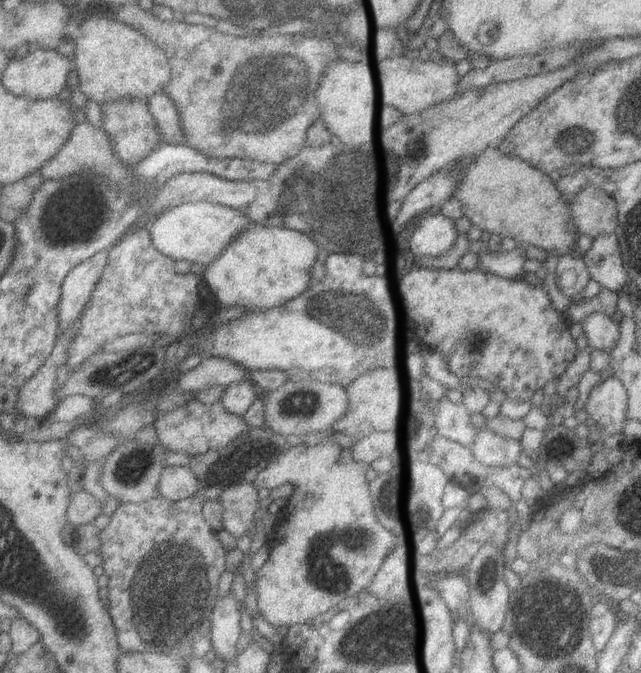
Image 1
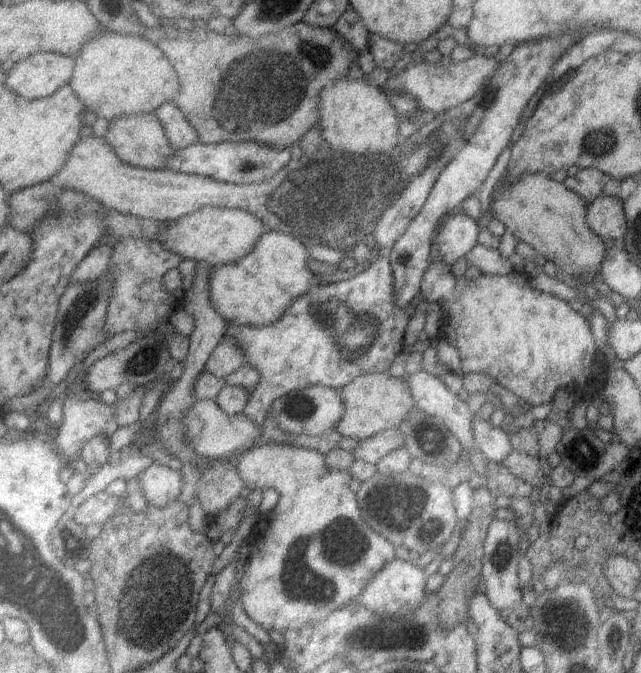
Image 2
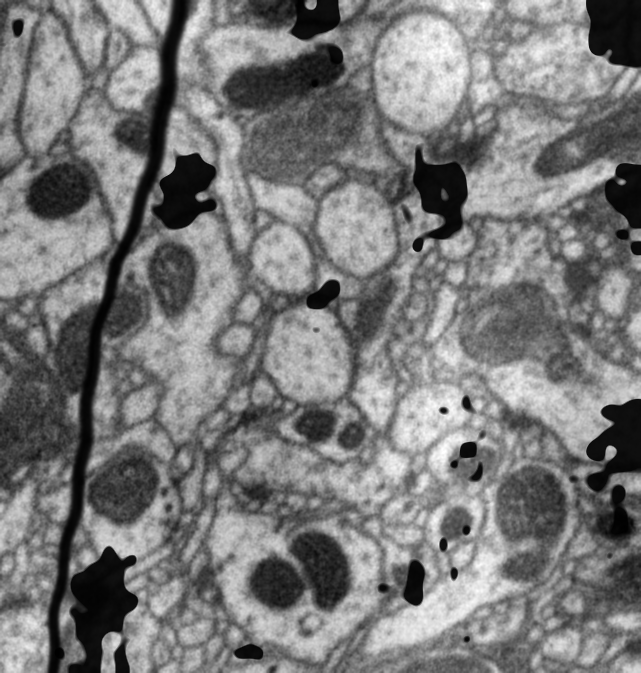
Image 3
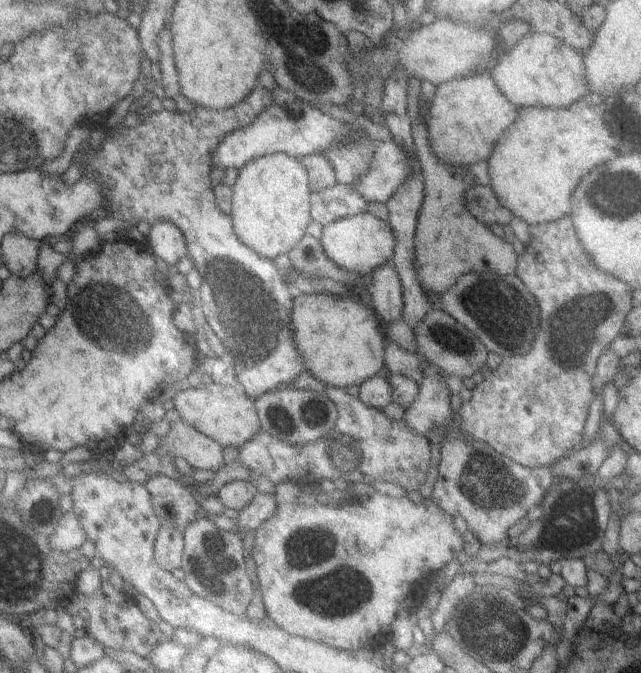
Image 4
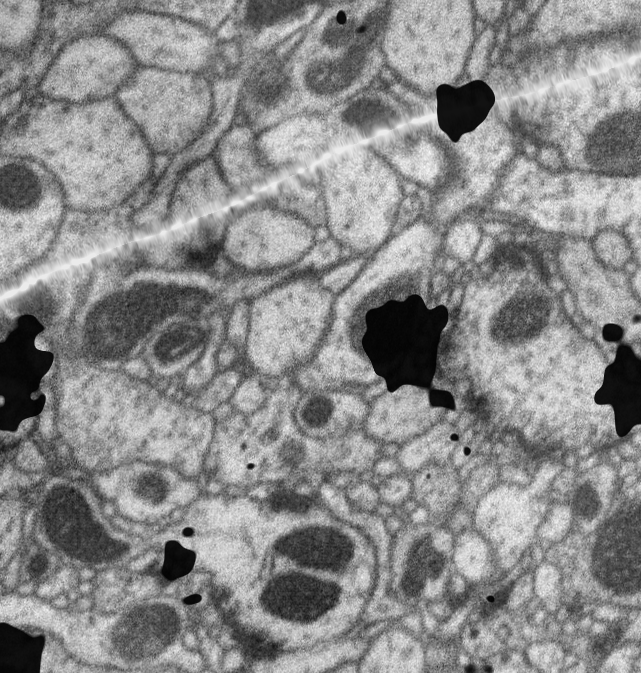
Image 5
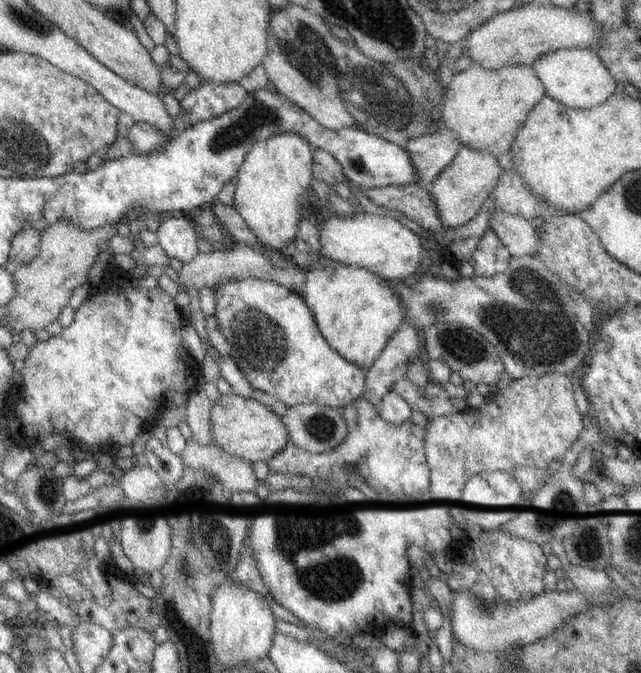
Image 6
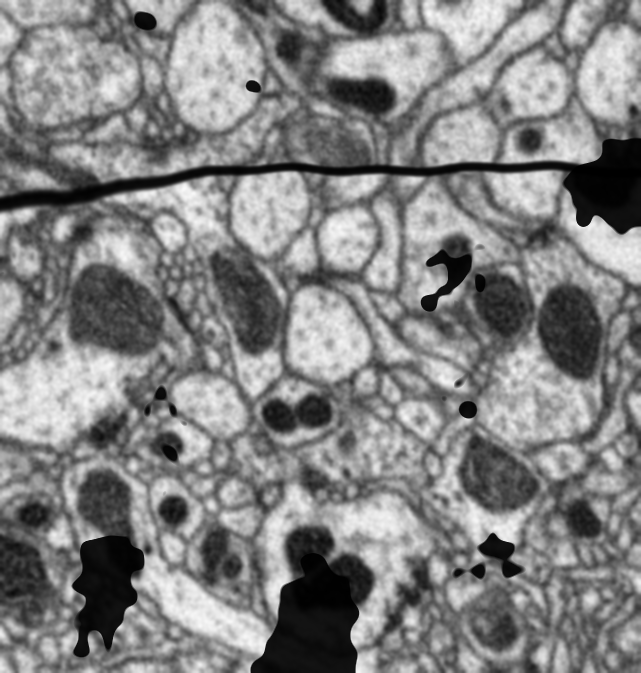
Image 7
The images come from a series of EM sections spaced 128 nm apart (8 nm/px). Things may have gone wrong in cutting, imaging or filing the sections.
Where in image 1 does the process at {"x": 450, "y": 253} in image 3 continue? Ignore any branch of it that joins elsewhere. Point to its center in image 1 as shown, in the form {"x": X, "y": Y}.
{"x": 434, "y": 236}

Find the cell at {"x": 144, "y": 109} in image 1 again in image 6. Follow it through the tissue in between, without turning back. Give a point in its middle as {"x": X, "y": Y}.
{"x": 459, "y": 190}

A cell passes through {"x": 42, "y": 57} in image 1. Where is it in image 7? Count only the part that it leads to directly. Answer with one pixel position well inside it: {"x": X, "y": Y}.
{"x": 533, "y": 85}

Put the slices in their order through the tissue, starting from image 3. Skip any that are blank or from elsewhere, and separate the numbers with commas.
3, 7, 4, 5, 6, 2, 1

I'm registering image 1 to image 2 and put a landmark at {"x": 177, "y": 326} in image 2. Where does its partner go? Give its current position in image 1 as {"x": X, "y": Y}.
{"x": 186, "y": 325}

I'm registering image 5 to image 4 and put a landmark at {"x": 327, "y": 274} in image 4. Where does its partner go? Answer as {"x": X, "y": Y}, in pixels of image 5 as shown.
{"x": 306, "y": 277}

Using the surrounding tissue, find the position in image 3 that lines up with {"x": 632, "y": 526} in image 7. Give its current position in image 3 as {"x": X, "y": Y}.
{"x": 22, "y": 534}

